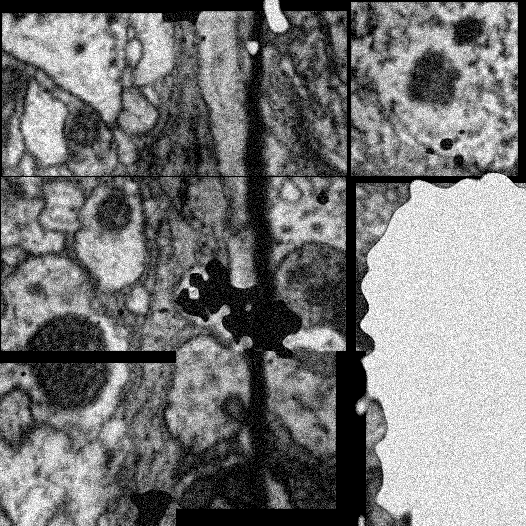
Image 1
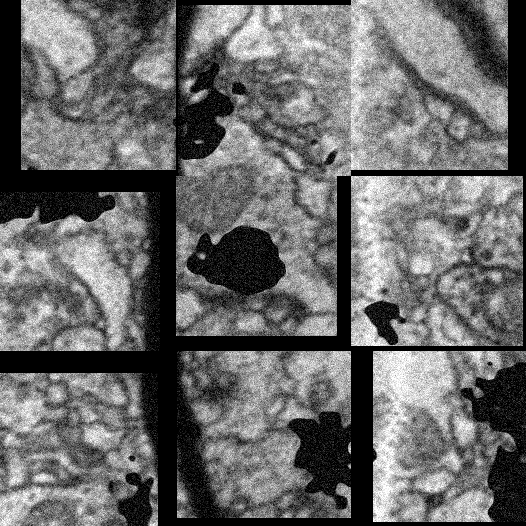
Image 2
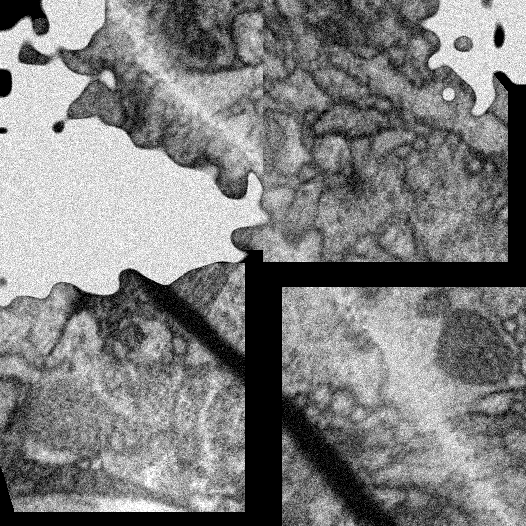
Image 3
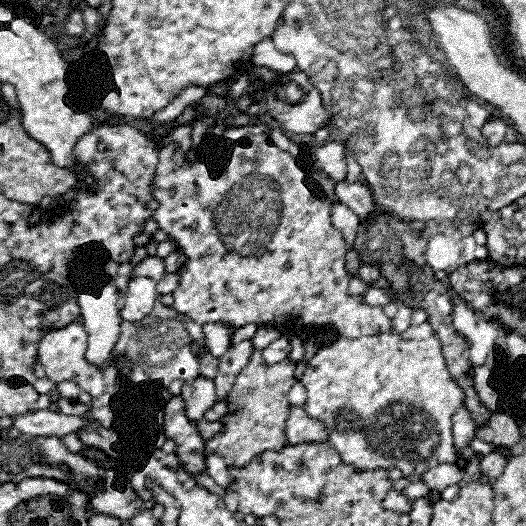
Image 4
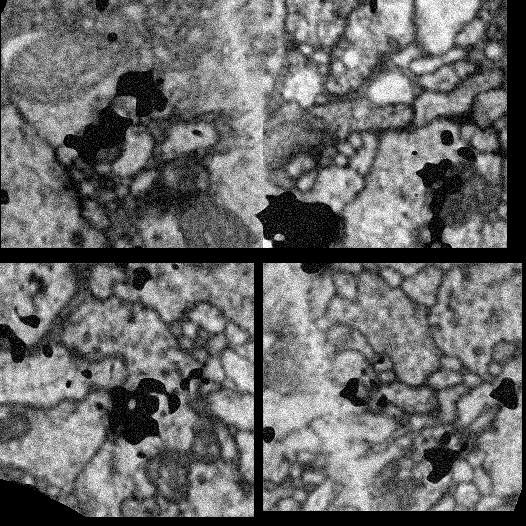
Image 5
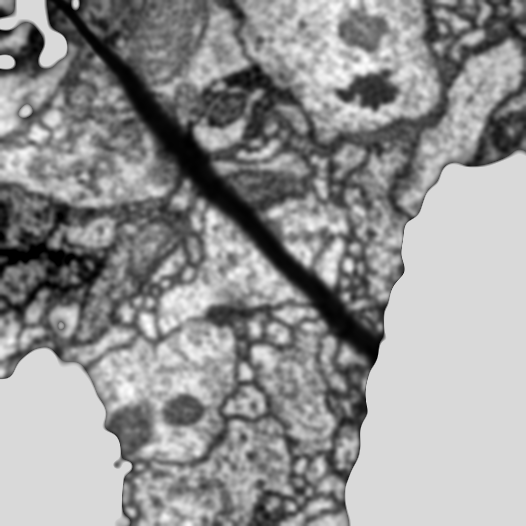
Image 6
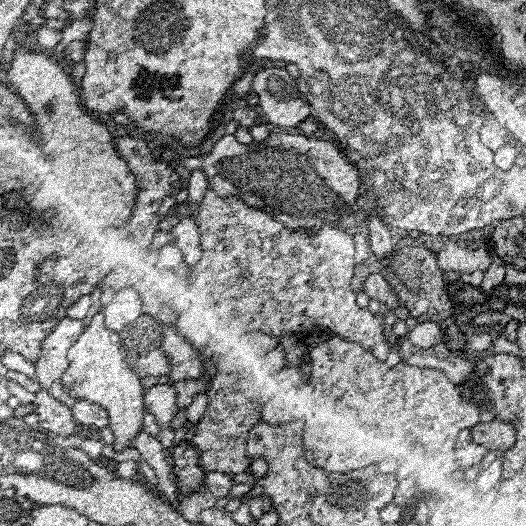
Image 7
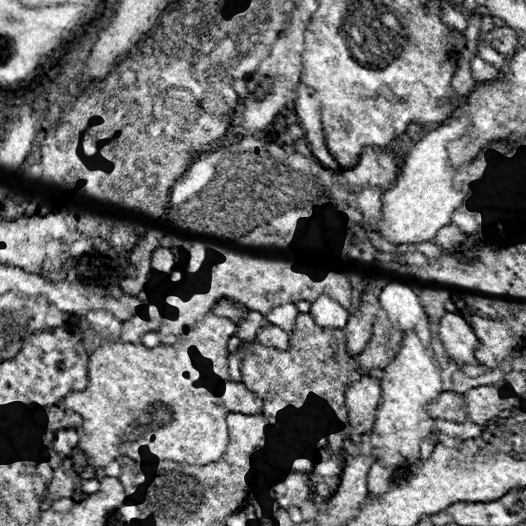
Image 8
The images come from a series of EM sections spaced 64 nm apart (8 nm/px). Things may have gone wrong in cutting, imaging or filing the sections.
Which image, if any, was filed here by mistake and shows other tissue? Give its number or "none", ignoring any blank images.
1

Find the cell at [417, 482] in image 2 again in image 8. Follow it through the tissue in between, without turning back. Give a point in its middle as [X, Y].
[61, 486]

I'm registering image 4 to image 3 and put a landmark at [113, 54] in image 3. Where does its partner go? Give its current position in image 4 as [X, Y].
[1, 202]

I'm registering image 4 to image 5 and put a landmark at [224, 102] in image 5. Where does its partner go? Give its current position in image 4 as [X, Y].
[370, 177]

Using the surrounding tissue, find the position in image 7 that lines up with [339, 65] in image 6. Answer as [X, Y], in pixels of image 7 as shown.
[186, 61]

